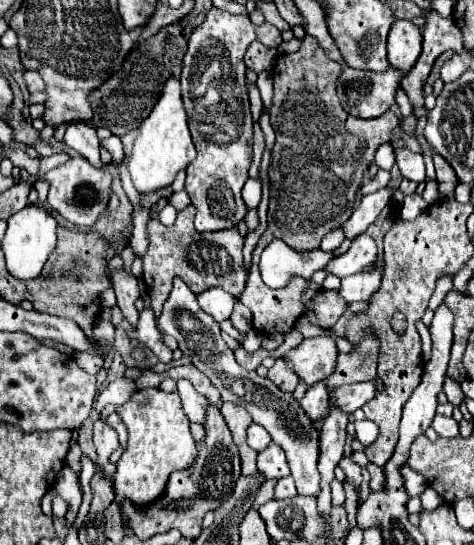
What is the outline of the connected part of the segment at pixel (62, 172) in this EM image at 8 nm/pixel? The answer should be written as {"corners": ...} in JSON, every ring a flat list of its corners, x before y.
{"corners":[[74,157,66,165,56,167,40,177,40,181,48,181,48,205,62,215,62,219,80,225,80,227,92,227,98,219,98,215,106,209,110,199,110,183,112,177,108,171,92,167,84,157]]}

